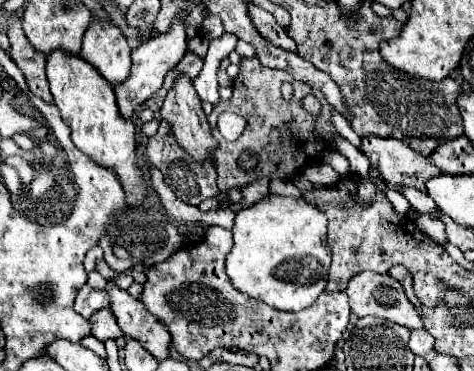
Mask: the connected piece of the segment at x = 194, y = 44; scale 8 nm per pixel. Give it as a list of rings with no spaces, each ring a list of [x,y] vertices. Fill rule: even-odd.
[[[196,36],[190,39],[187,42],[188,49],[192,50],[195,54],[197,54],[202,60],[205,60],[205,56],[207,54],[207,50],[209,47],[209,41],[202,36]]]

